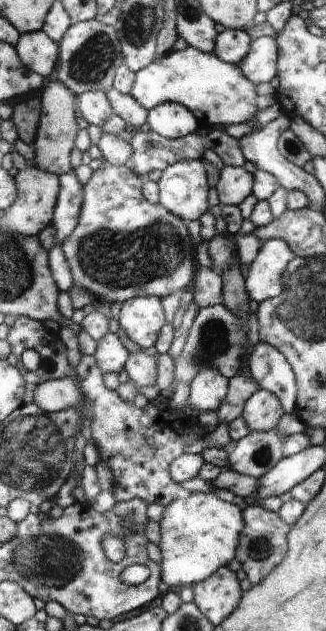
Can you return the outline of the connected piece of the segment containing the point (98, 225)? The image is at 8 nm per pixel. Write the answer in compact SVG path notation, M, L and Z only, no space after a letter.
M103 162L82 186L78 224L73 234L61 244L72 272L73 285L88 290L95 298L101 296L111 304L125 303L141 296L157 296L163 299L177 290L187 289L196 278L195 248L185 222L180 217L173 216L161 203L149 204L145 200L143 186L143 178L137 176L128 165L117 166Z

